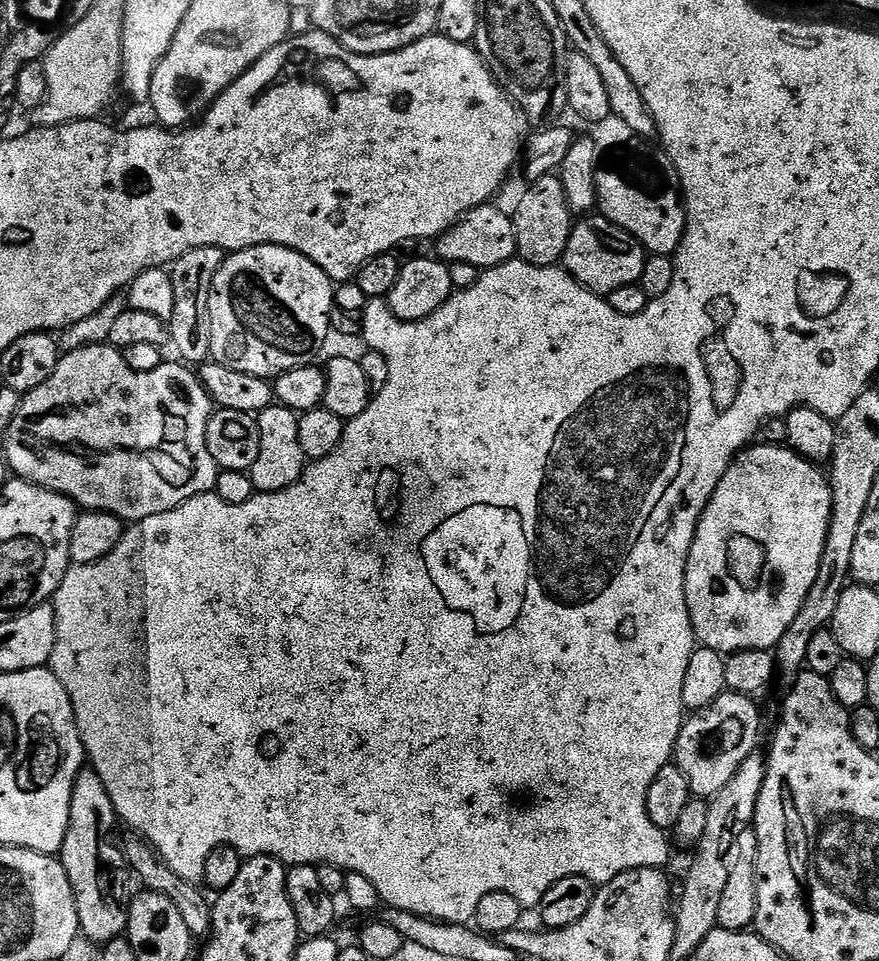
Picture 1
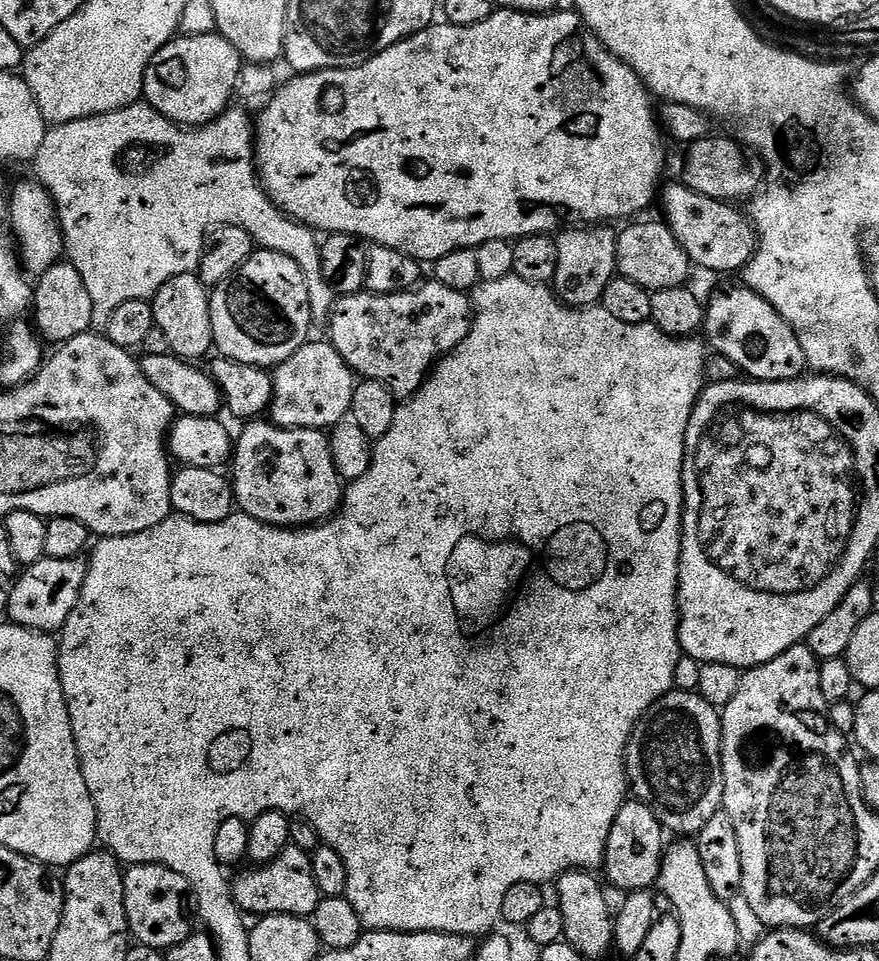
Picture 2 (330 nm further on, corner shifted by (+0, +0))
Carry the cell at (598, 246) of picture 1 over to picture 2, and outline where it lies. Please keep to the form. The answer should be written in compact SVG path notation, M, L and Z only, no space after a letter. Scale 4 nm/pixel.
M632 222L627 225L628 229L622 231L616 238L616 271L621 277L630 282L634 282L638 286L647 288L649 292L661 292L667 288L683 288L689 283L688 271L693 271L694 265L688 259L688 255L671 231L668 229L667 223L660 224L636 224L640 222Z

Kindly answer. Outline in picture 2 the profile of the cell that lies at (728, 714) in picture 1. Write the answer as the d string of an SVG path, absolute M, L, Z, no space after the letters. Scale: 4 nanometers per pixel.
M673 690L669 692L660 701L658 708L659 711L655 713L655 716L657 715L656 721L653 722L652 729L648 732L648 741L644 744L644 772L648 775L648 788L652 791L653 798L656 799L657 805L655 804L655 807L658 809L660 823L664 825L669 833L692 832L692 834L698 834L706 826L706 822L710 822L710 818L714 818L714 814L721 811L722 808L722 797L724 794L724 775L720 769L720 748L724 744L722 726L720 725L722 716L714 706L710 706L710 702L706 702L692 690Z

